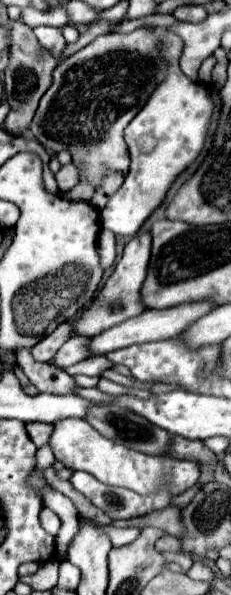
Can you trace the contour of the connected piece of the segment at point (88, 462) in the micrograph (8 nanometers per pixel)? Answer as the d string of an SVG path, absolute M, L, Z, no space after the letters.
M64 418L54 422L54 432L50 436L50 448L66 468L84 470L110 486L124 486L138 494L152 494L160 484L166 486L172 494L182 494L192 488L200 476L200 466L196 462L182 462L176 458L150 458L142 452L132 452L122 444L116 444L100 436L86 420L82 418Z

